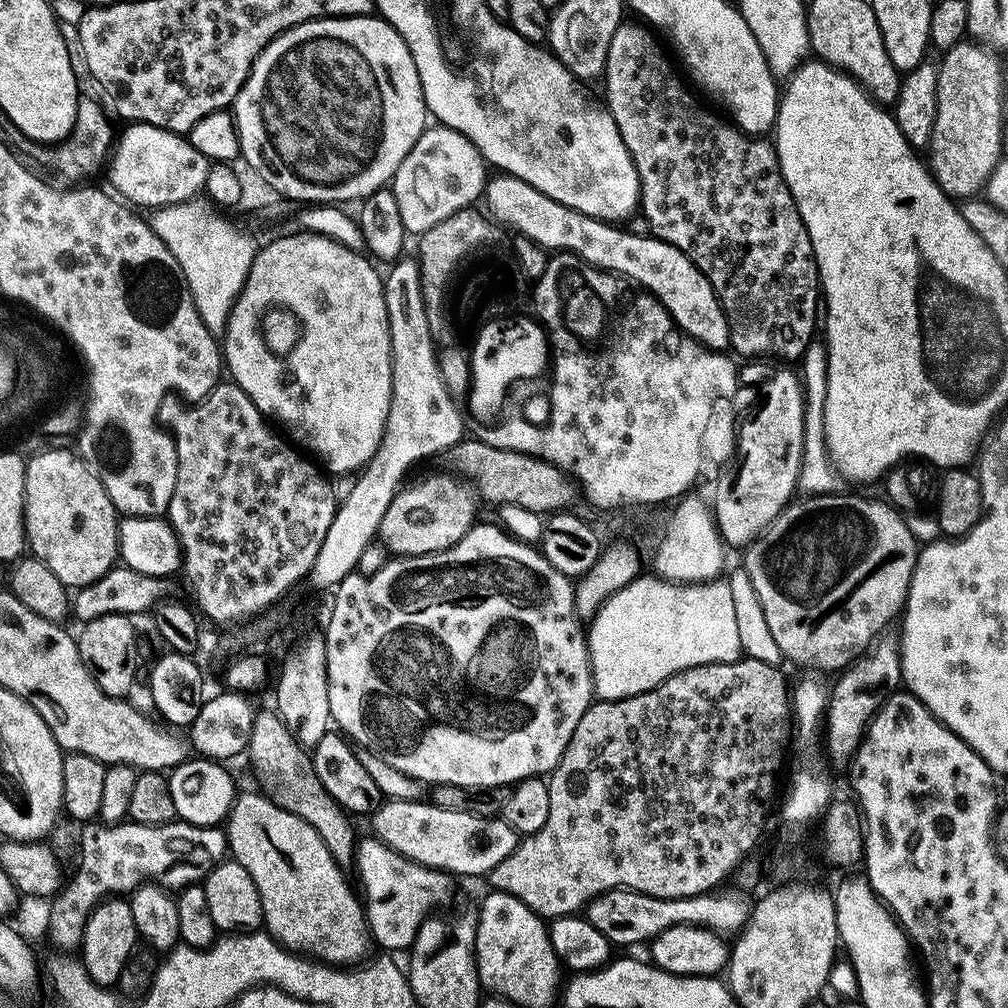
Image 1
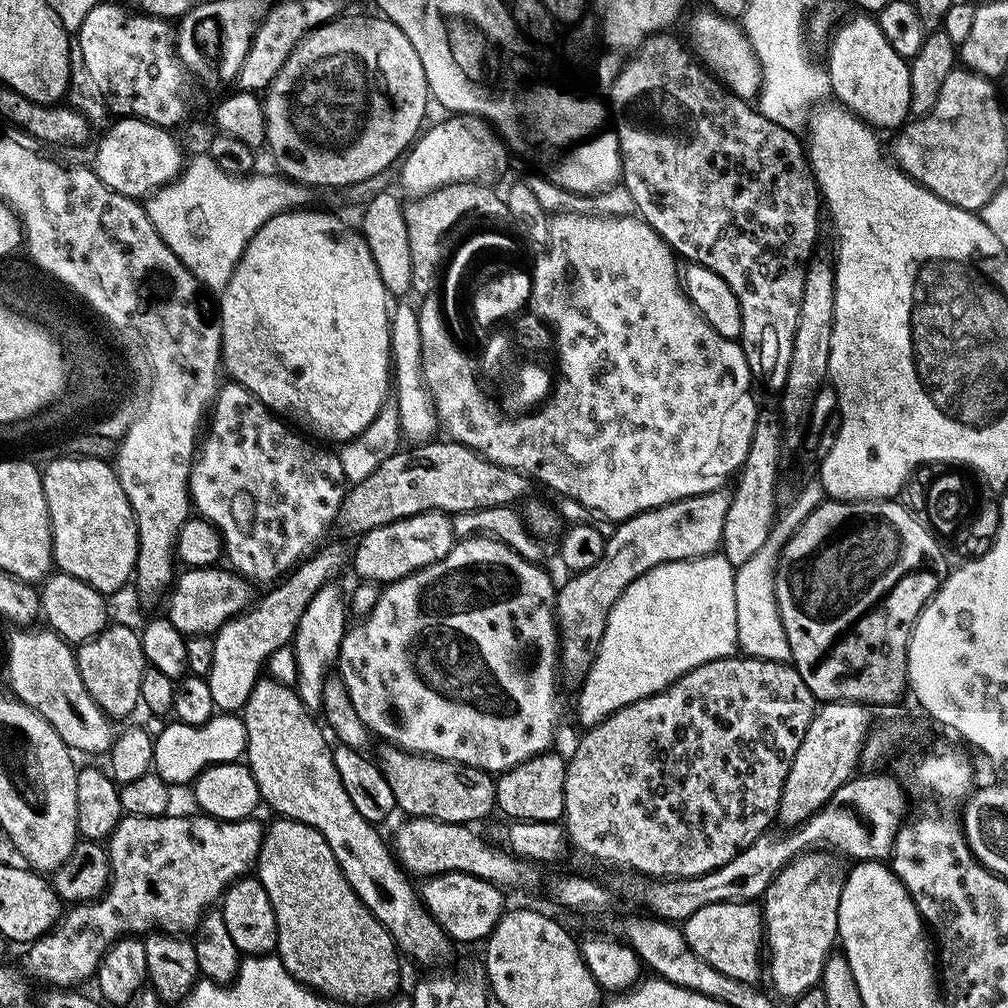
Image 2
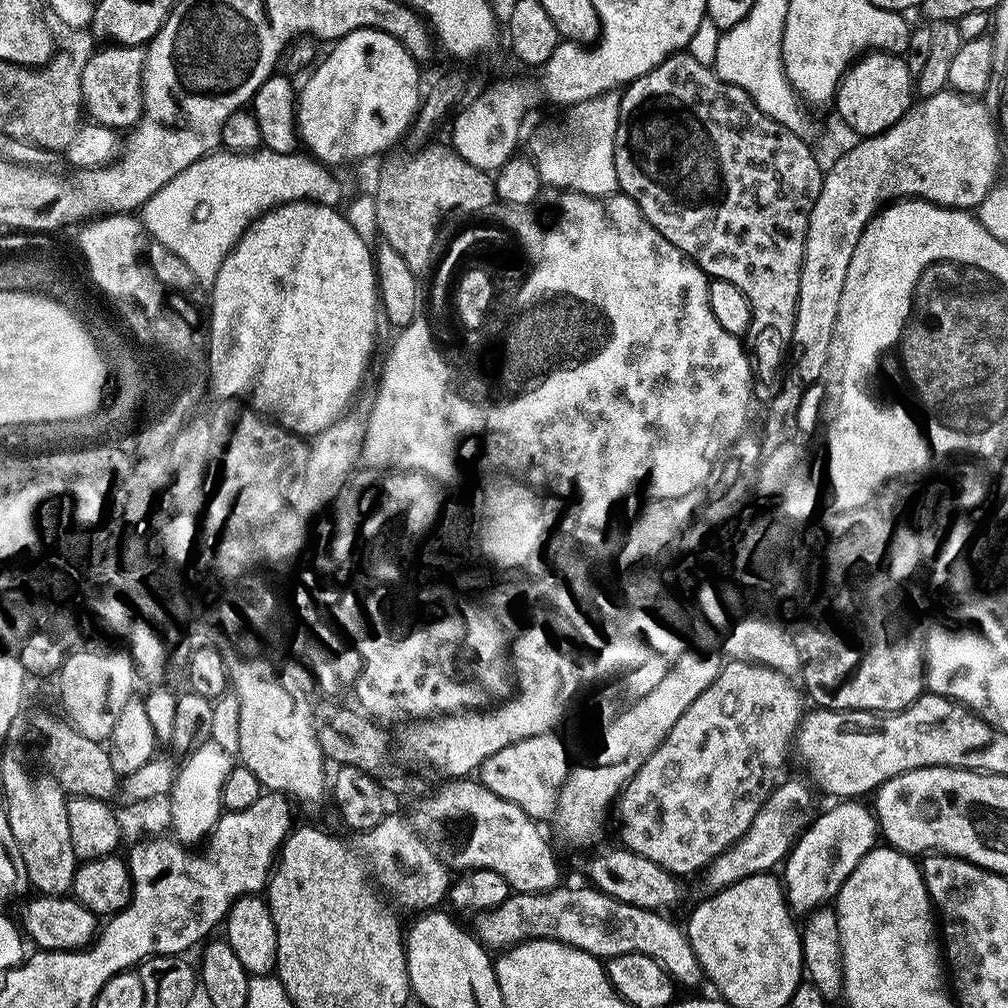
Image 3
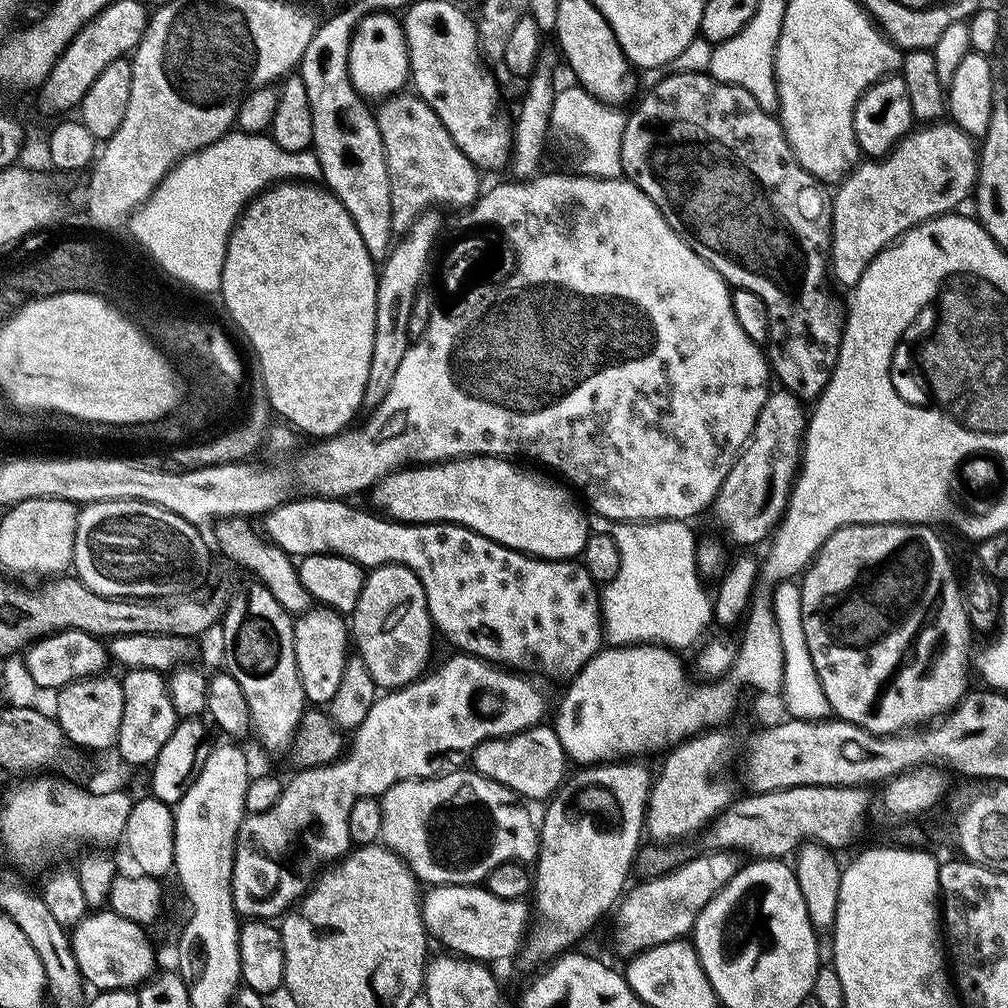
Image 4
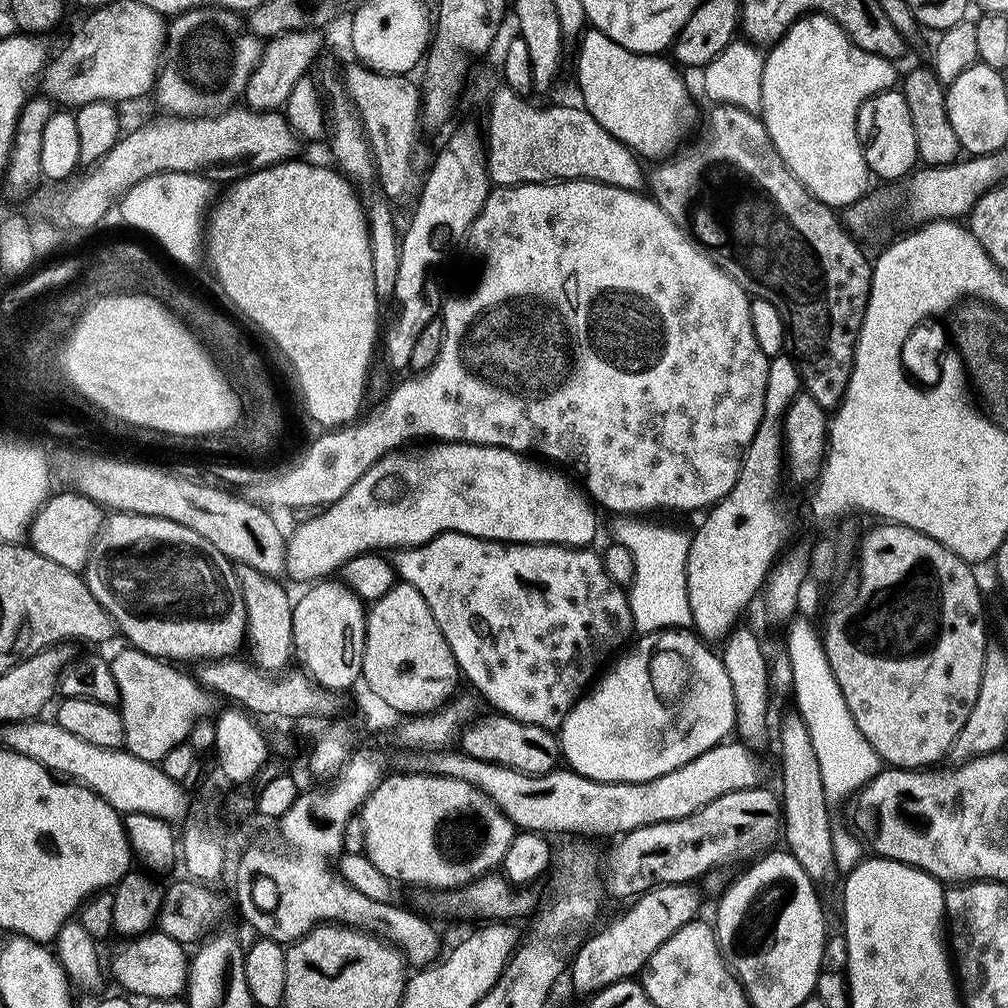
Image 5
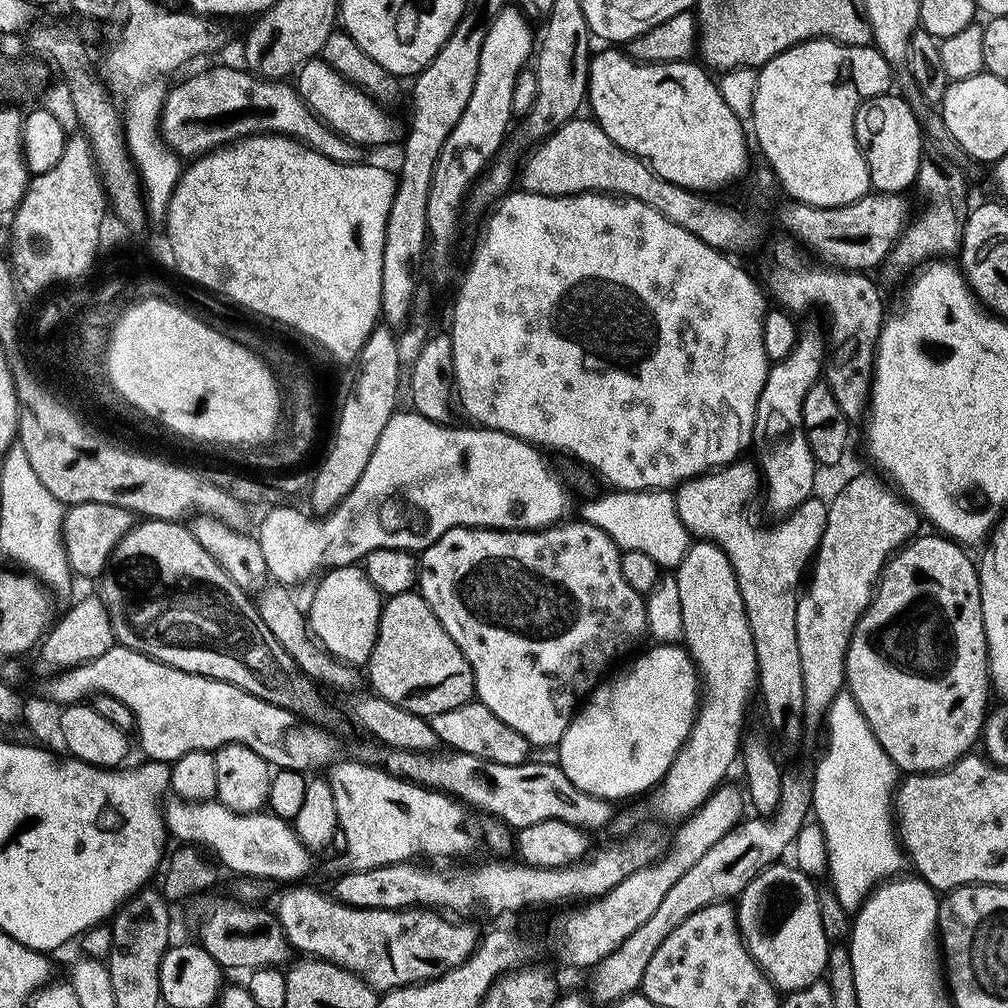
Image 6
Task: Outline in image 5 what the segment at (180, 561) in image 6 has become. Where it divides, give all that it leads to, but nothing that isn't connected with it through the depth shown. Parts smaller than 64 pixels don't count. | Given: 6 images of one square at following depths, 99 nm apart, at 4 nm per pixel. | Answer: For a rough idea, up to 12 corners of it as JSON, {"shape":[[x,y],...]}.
{"shape":[[111,513],[84,567],[129,645],[232,658],[237,569],[182,522]]}

